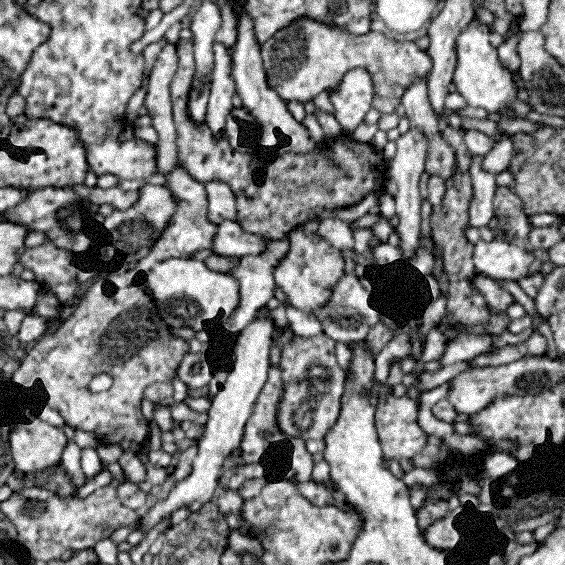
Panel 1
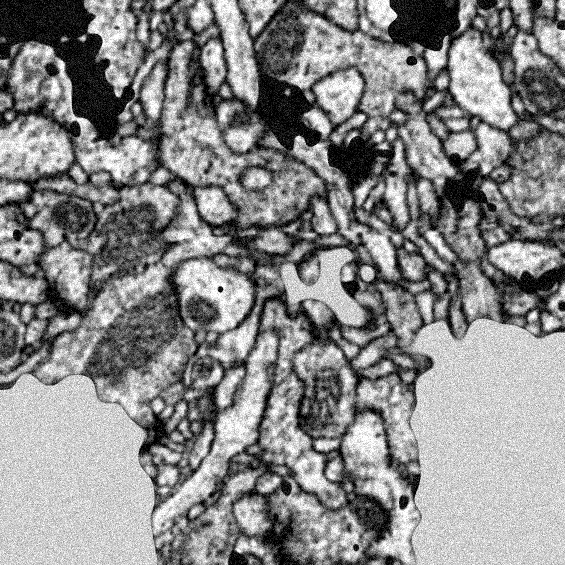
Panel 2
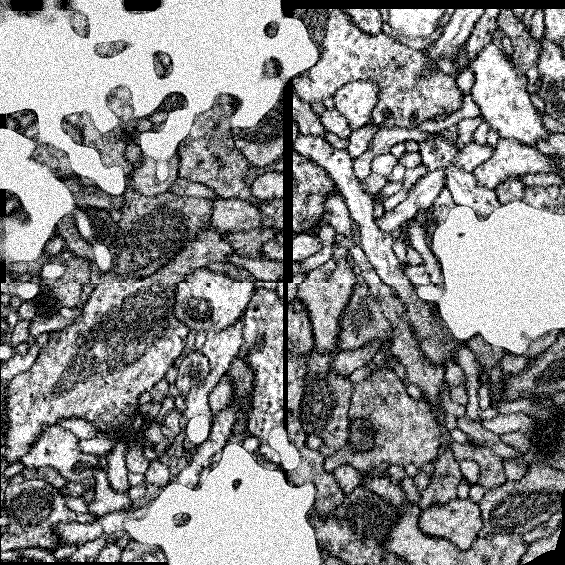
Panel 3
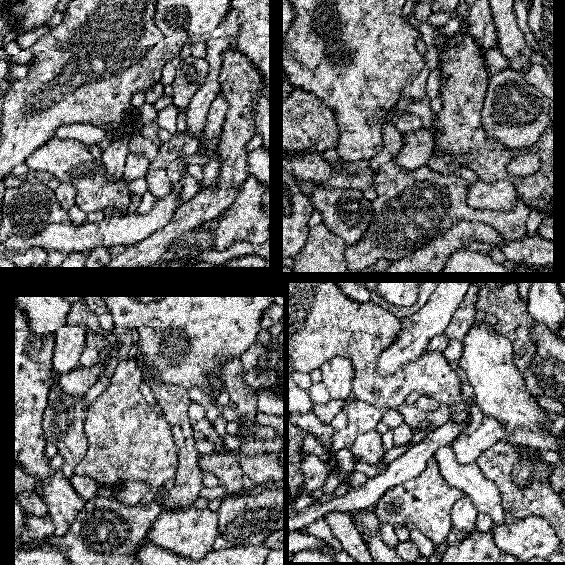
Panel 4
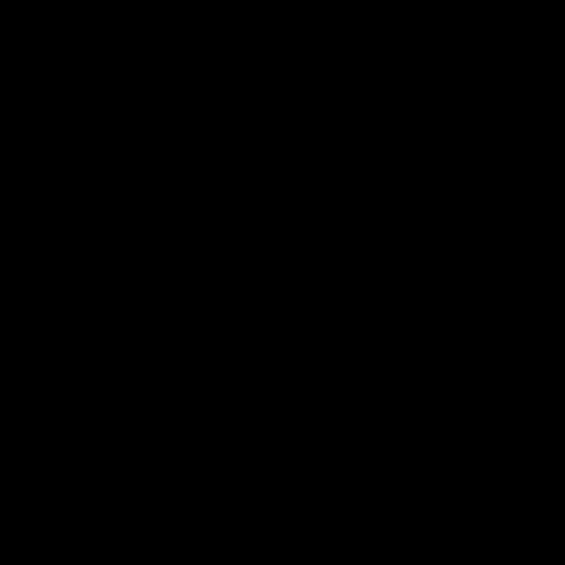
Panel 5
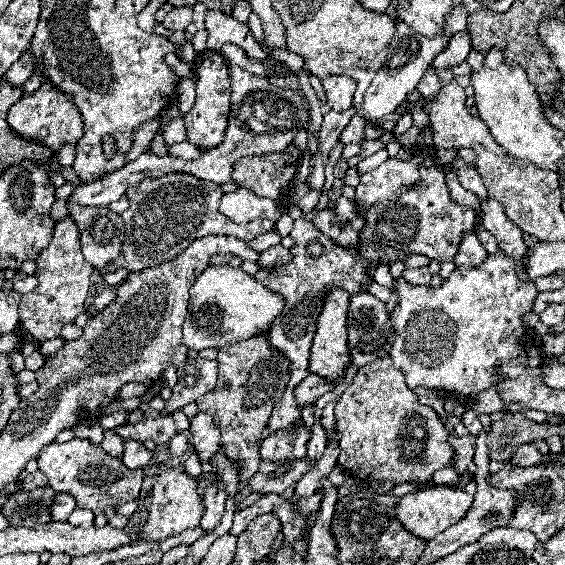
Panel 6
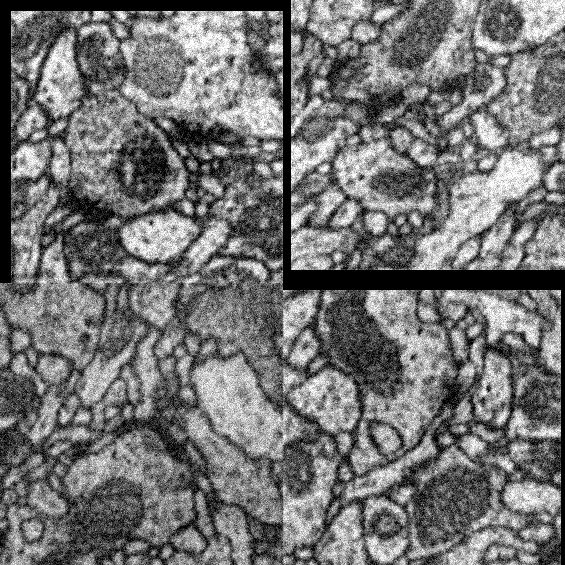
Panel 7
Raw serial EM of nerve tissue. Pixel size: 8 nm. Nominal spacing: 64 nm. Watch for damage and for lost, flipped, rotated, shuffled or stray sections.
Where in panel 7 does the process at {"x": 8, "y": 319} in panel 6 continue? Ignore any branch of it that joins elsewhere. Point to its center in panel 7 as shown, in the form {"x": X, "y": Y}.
{"x": 296, "y": 14}

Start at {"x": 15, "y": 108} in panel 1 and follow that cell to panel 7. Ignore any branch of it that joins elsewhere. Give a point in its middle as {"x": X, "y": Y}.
{"x": 307, "y": 348}

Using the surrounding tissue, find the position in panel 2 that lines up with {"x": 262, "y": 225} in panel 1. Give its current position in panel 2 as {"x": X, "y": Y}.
{"x": 251, "y": 225}

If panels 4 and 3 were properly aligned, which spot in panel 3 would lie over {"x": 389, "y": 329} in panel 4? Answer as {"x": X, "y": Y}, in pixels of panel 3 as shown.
{"x": 404, "y": 56}

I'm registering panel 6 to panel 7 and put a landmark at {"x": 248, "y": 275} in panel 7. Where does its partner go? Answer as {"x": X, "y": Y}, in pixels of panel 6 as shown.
{"x": 520, "y": 547}

